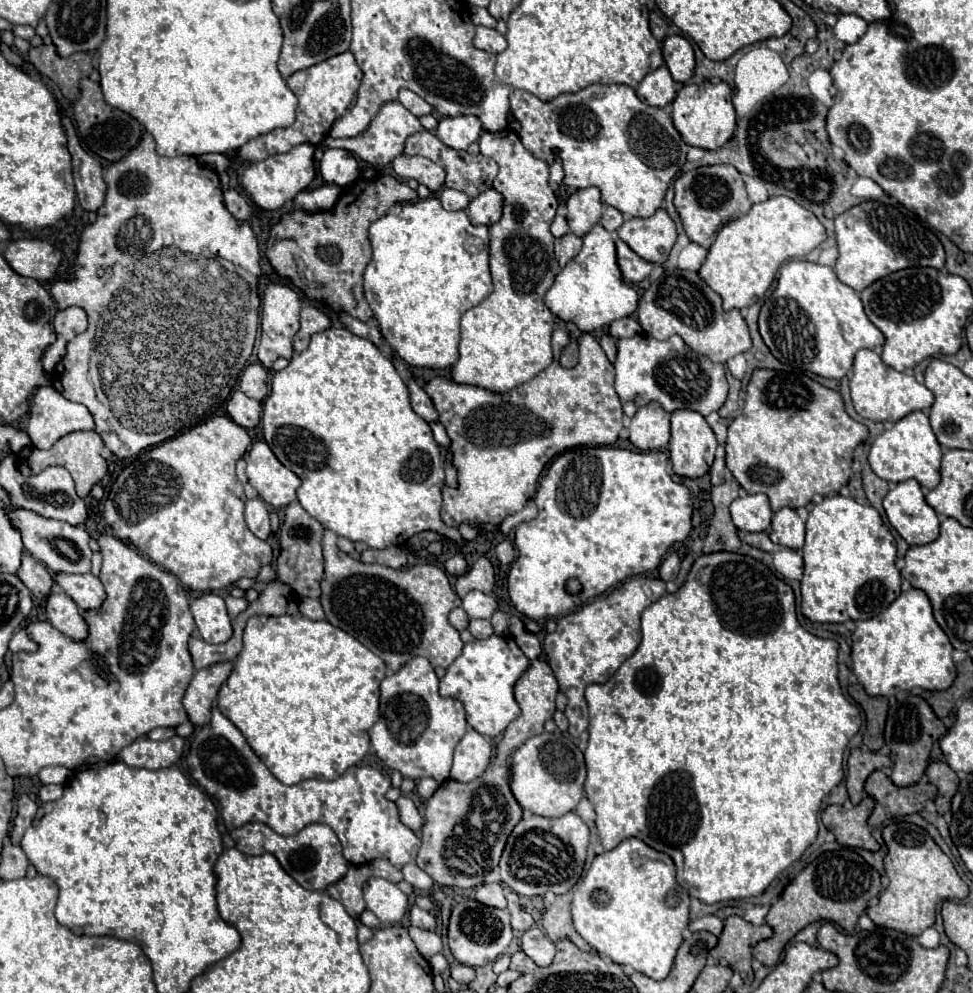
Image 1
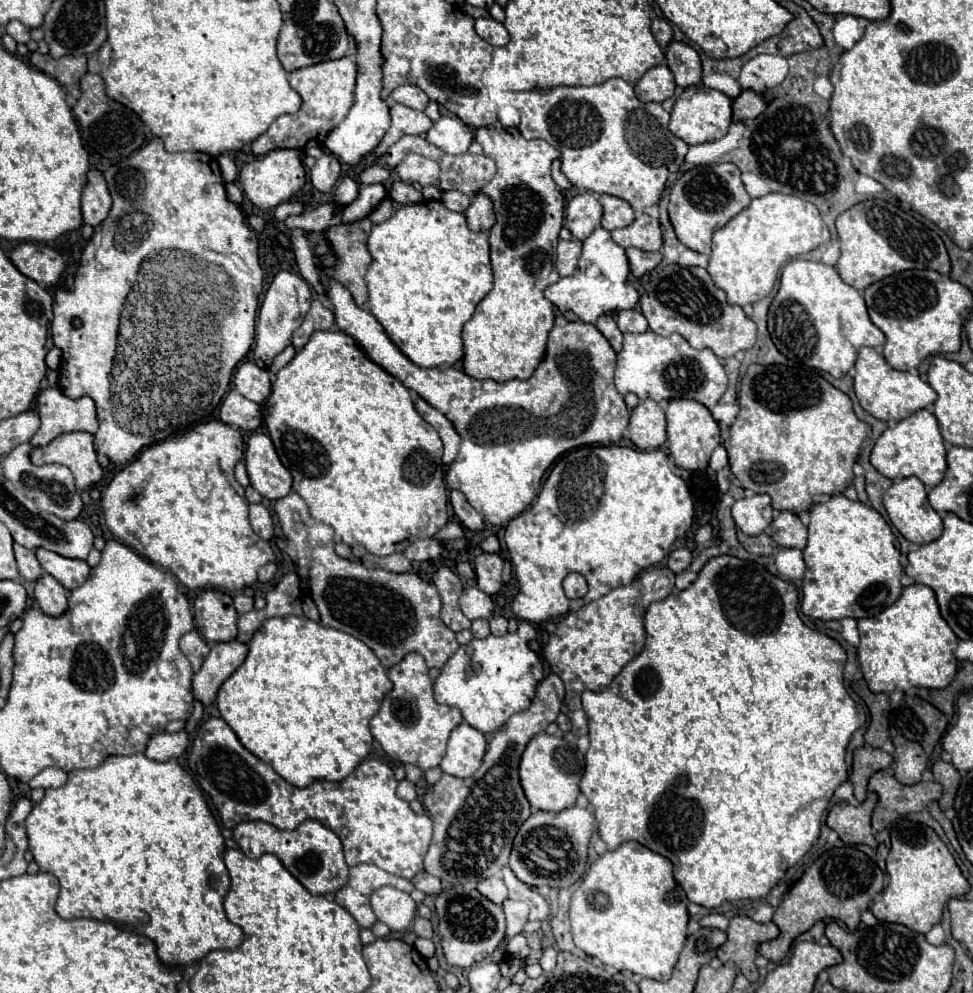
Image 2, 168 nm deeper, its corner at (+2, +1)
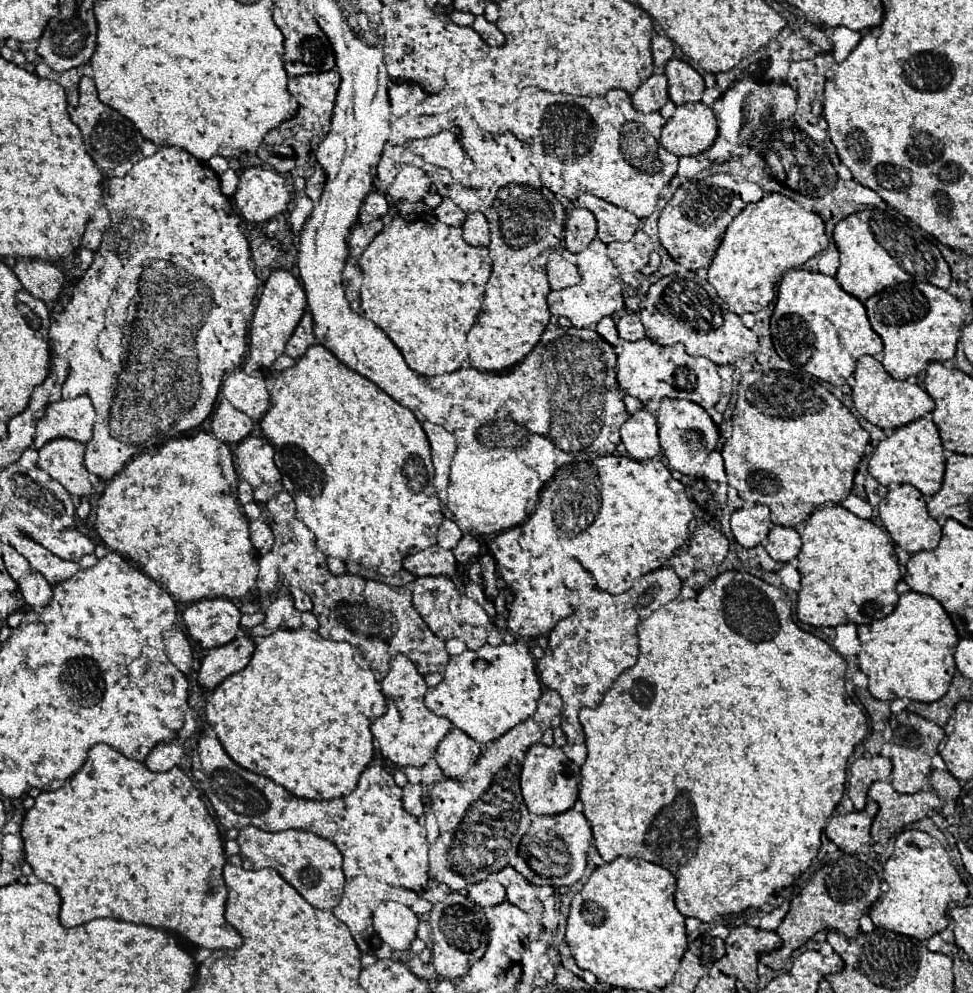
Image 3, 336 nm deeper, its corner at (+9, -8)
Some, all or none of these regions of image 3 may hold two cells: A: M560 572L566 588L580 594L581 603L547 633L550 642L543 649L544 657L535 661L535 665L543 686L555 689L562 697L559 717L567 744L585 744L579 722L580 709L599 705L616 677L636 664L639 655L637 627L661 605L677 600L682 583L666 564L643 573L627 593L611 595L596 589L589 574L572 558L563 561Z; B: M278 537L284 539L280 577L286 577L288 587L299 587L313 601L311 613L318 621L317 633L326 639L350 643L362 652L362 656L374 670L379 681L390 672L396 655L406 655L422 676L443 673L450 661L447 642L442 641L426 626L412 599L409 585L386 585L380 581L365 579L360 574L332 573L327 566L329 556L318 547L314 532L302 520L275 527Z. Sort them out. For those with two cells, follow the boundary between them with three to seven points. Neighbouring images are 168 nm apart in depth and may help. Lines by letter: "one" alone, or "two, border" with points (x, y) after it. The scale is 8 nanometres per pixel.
A: one
B: one

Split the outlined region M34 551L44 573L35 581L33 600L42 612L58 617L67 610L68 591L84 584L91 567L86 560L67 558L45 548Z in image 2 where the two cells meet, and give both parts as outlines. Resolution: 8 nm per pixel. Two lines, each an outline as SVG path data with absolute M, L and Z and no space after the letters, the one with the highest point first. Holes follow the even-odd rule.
M40 547L34 551L44 573L51 574L68 591L78 588L87 580L91 567L86 560L67 558Z
M42 573L35 581L33 600L42 612L58 617L67 610L68 590L51 574Z

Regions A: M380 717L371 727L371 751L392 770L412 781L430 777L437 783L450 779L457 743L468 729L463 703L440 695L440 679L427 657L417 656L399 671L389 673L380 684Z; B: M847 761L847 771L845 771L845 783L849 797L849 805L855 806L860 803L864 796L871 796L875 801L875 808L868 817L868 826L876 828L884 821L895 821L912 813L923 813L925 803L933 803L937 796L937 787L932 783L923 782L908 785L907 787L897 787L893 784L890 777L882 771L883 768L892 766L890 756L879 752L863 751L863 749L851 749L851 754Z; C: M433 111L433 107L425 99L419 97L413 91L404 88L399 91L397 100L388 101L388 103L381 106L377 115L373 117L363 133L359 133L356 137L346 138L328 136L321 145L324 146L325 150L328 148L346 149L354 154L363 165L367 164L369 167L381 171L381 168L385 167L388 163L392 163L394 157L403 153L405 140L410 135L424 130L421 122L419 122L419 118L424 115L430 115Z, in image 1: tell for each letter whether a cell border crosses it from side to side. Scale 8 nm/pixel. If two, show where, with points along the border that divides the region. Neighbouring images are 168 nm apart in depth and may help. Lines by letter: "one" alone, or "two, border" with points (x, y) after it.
A: one
B: two, border (881, 770), (875, 770), (865, 780), (863, 786), (865, 794)
C: two, border (395, 100), (398, 100), (418, 118)

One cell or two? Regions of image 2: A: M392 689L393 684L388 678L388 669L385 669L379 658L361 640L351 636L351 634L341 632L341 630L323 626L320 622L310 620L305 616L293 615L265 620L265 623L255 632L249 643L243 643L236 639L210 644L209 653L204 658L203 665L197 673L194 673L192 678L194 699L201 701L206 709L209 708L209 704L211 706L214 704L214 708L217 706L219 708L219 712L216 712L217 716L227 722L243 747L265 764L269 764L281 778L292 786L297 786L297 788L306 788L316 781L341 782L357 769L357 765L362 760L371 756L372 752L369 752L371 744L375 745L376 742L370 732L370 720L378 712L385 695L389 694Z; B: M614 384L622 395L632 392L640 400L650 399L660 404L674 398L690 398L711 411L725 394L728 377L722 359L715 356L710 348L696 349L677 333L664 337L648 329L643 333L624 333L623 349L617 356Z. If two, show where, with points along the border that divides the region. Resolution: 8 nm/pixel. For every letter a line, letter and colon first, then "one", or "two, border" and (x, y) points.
A: two, border (248, 643), (244, 659), (222, 682), (216, 692), (214, 704)
B: one

